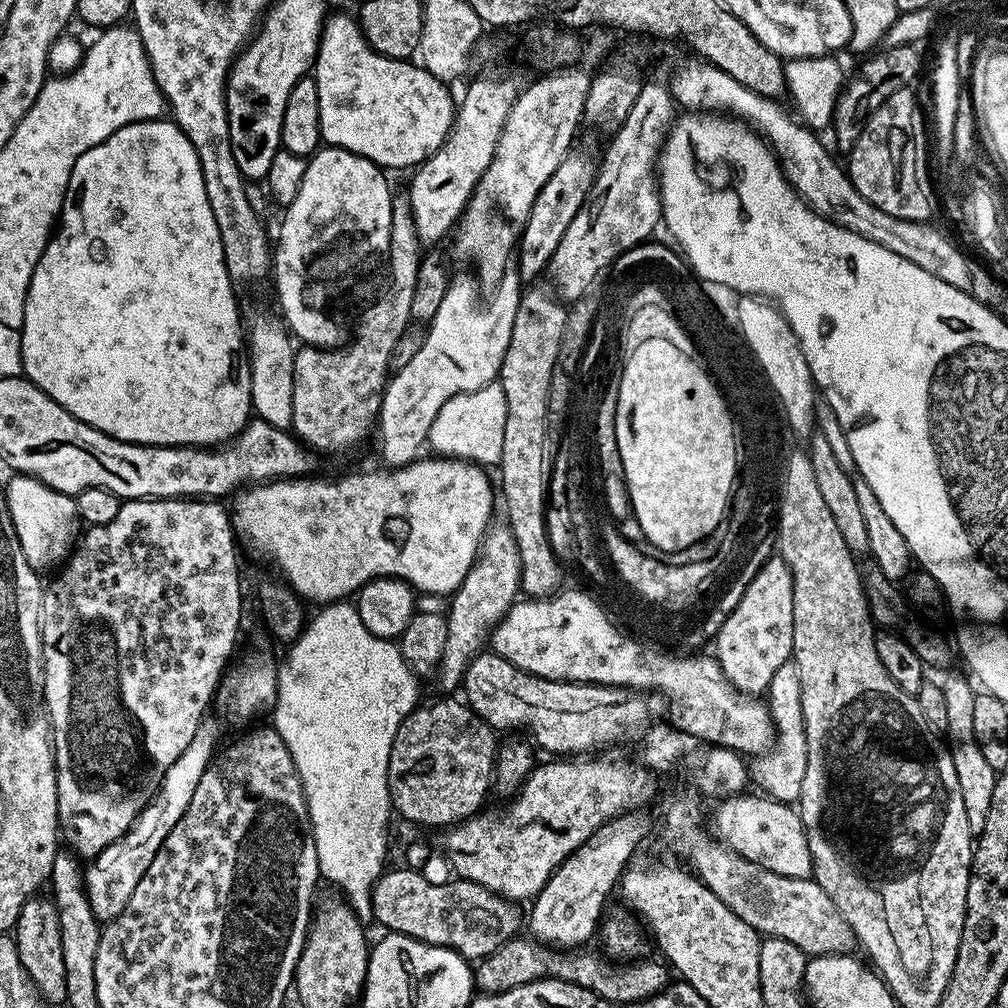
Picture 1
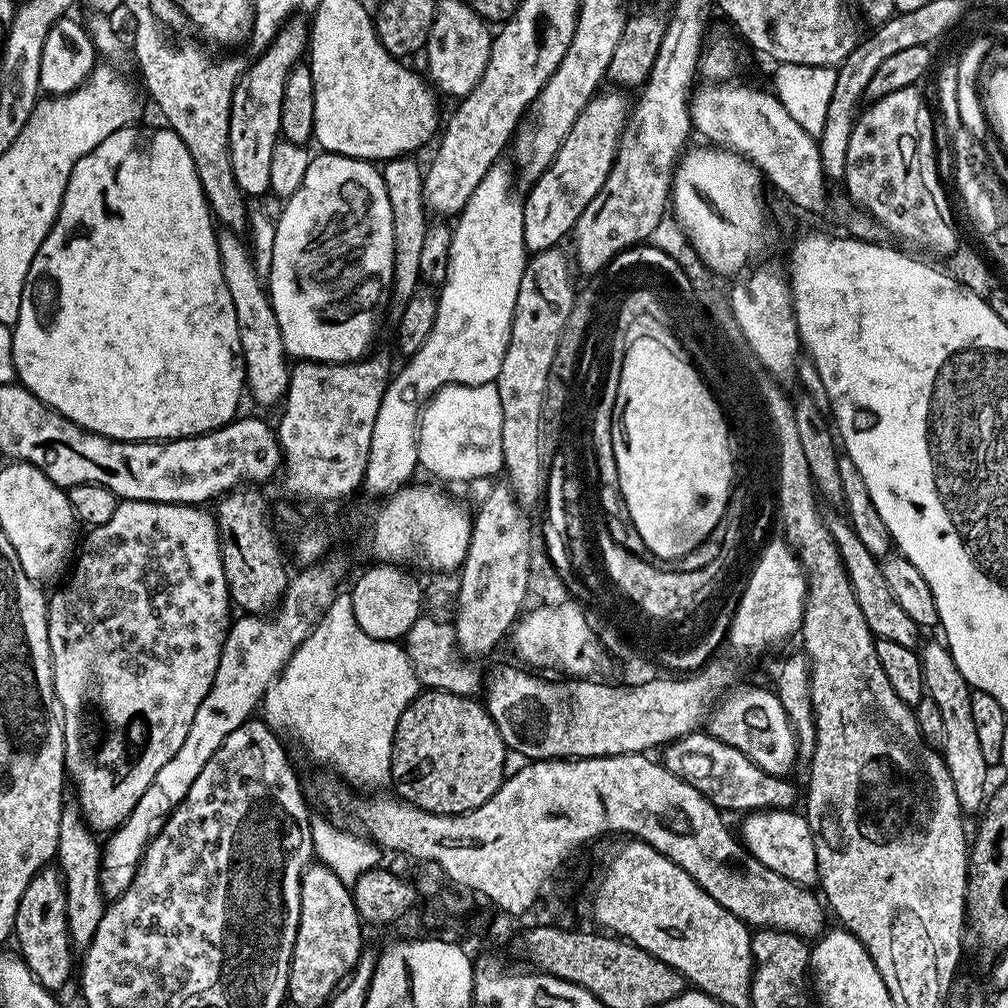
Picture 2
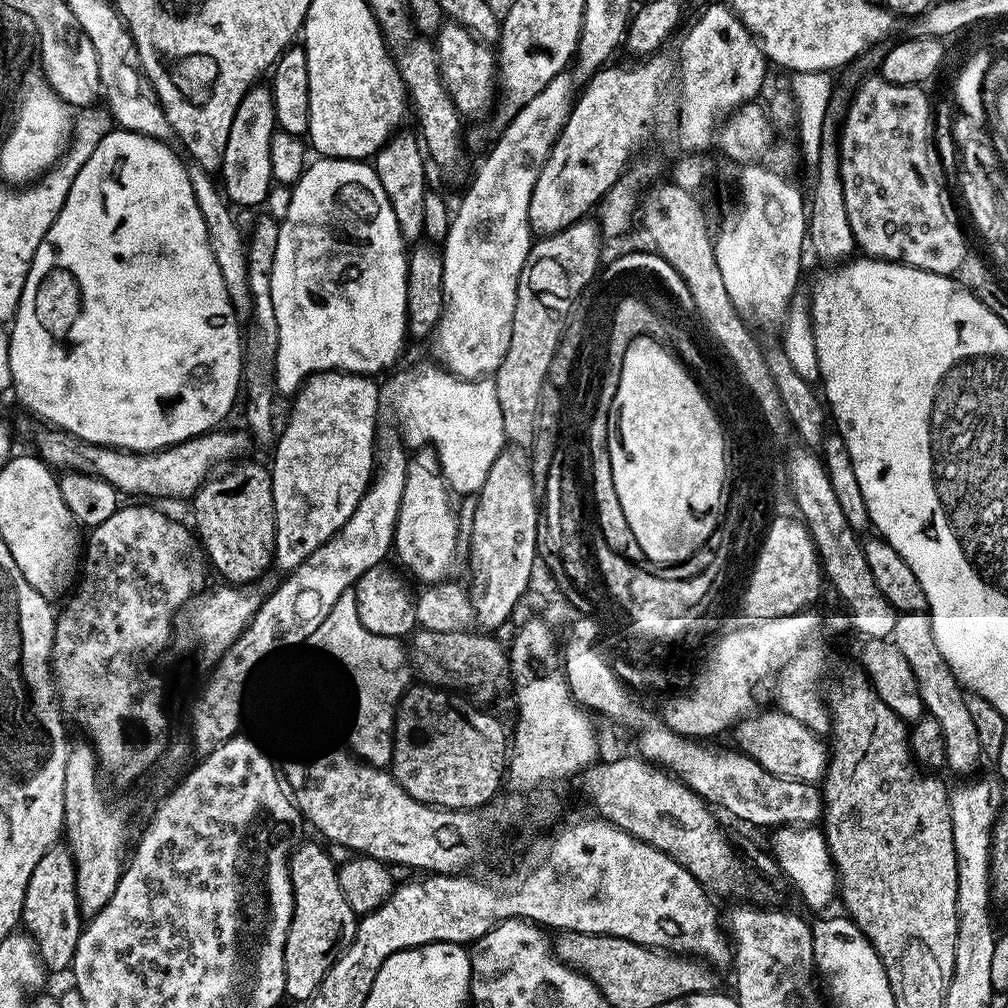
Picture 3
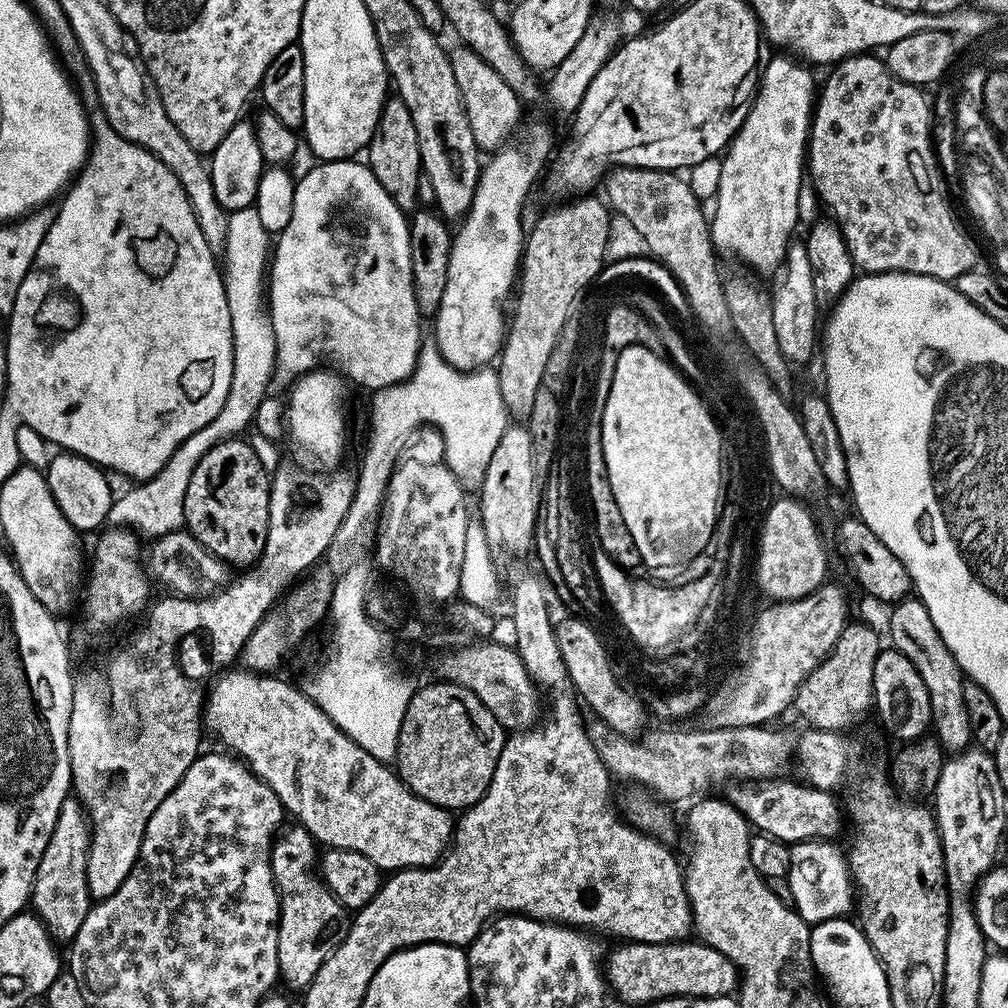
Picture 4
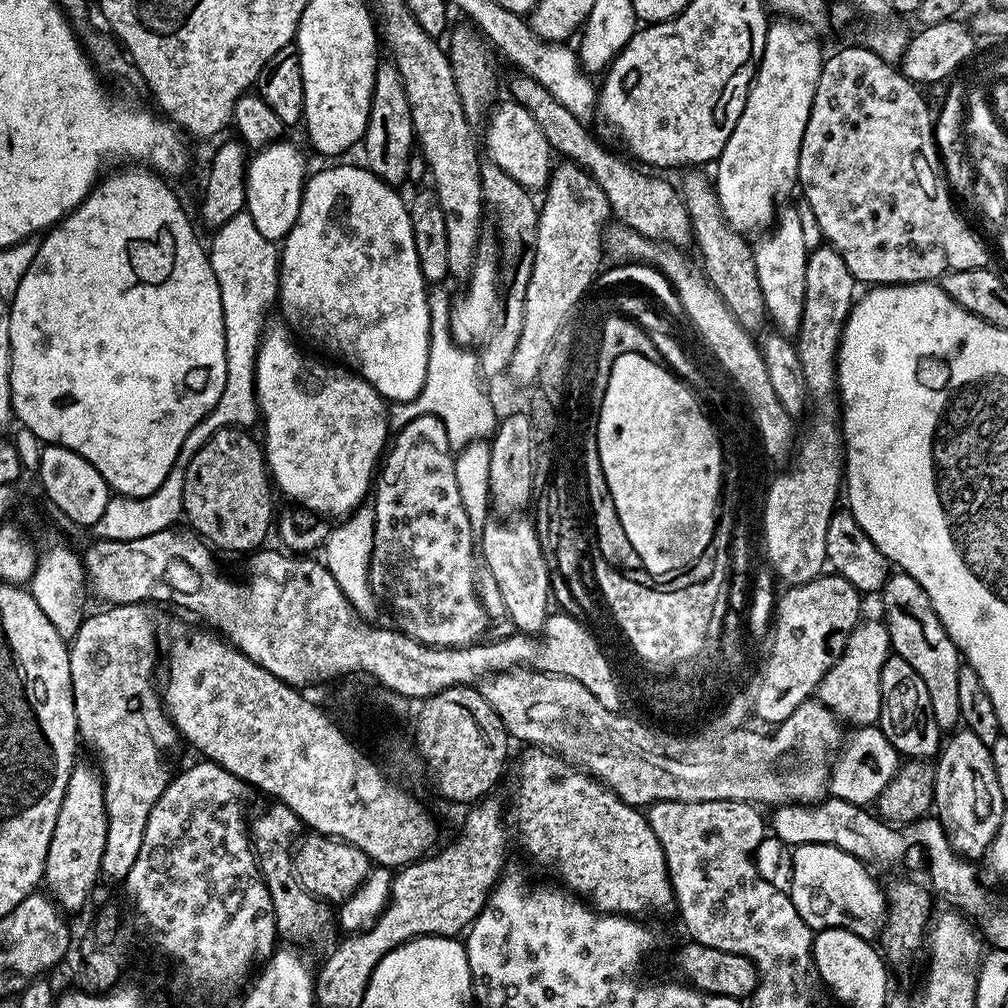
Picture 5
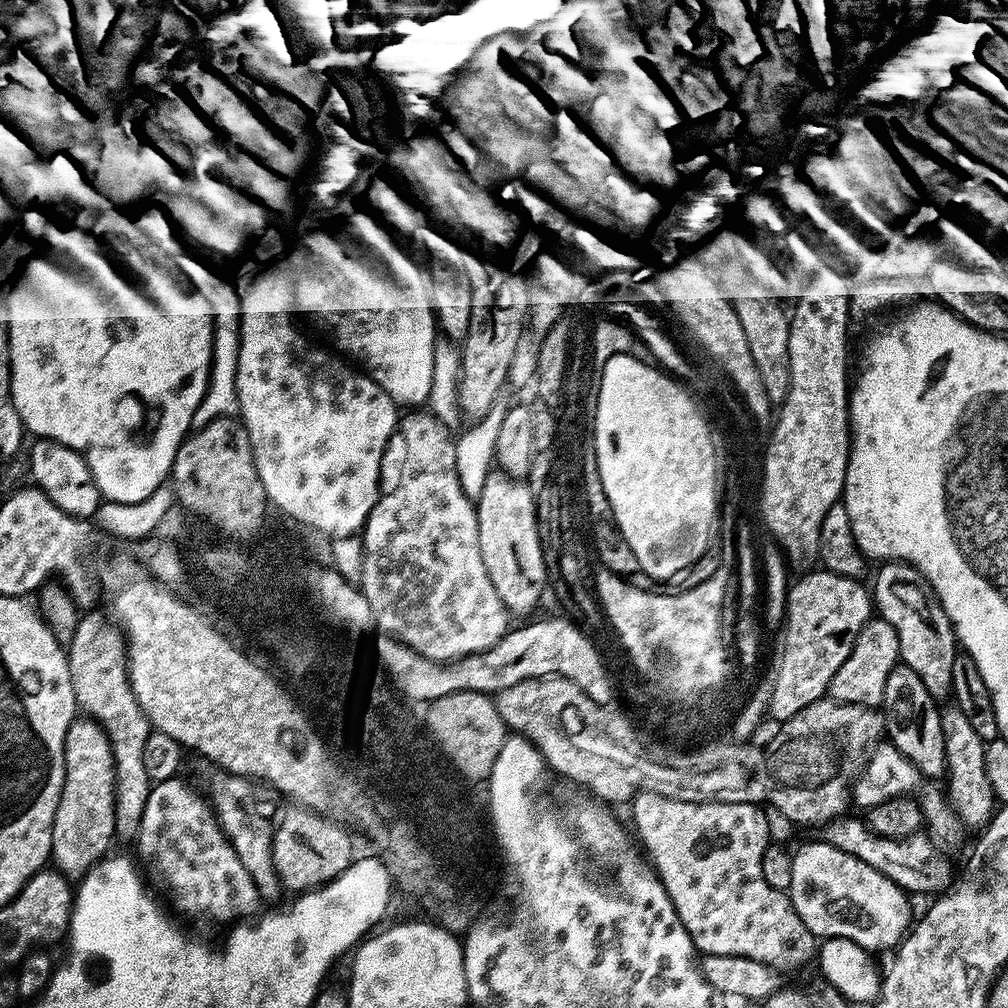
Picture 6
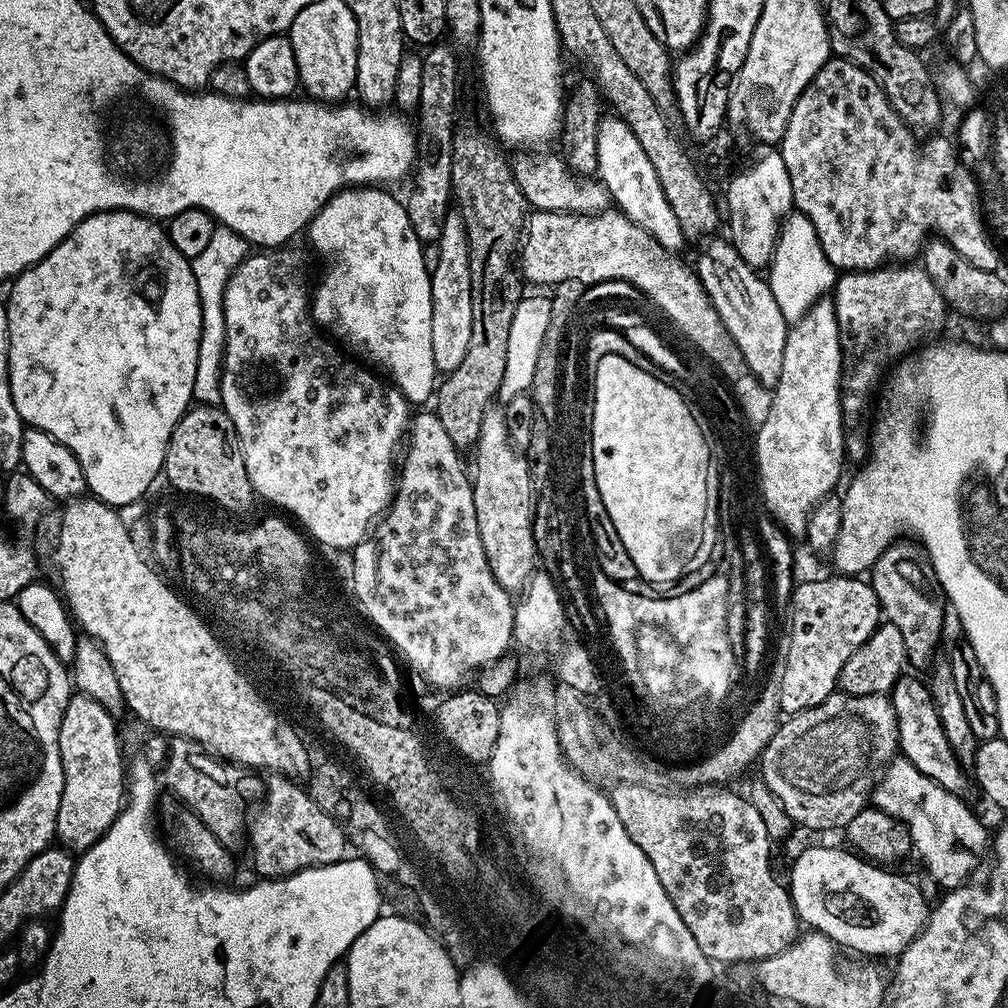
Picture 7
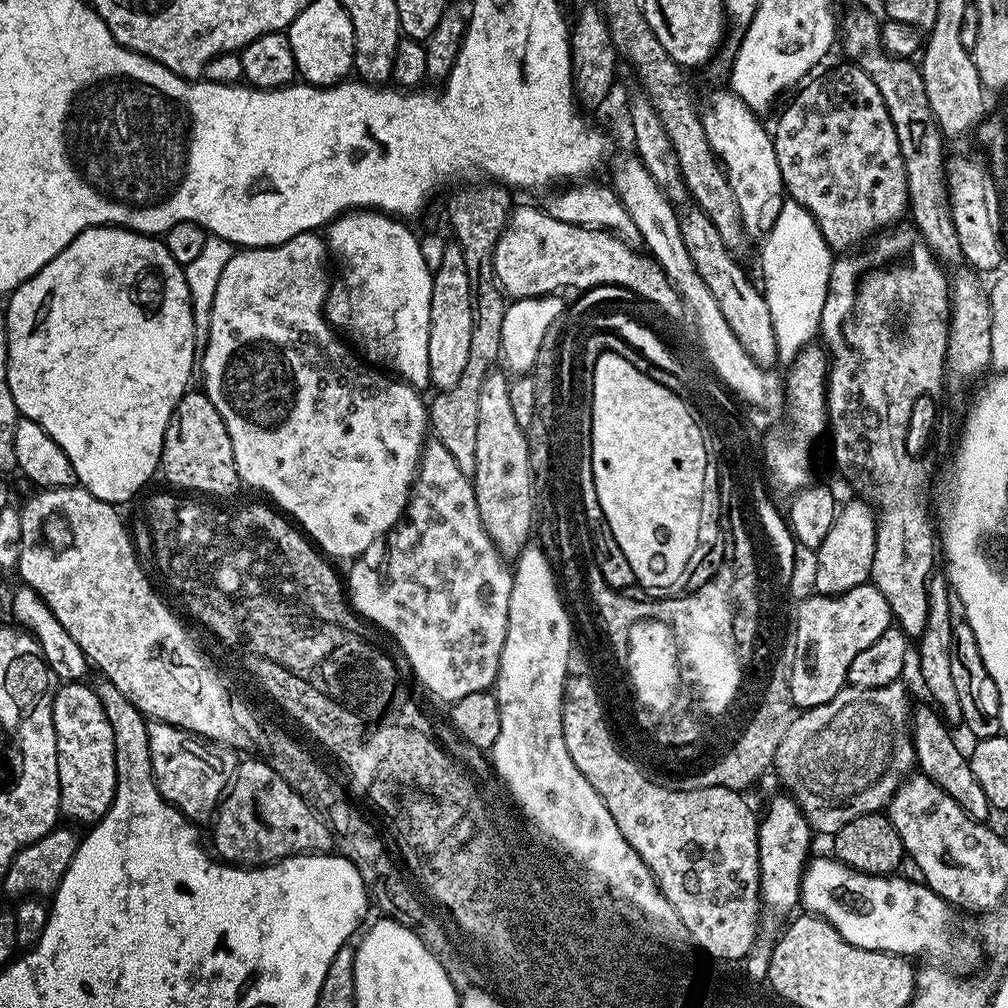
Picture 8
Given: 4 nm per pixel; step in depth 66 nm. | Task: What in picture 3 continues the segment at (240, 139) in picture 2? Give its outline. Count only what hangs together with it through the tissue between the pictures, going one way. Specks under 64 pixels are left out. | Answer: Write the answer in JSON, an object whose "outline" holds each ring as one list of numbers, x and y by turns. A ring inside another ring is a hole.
{"outline":[[253,86,238,102,238,110,234,110,234,122,230,122,230,138,226,138,226,154,222,158,222,166,218,173,222,191,233,205,241,209,256,210,260,203,268,196,268,191,274,188,272,179,272,167,270,166,270,142,272,136,278,131,276,127,276,115,274,114,274,102,272,101,271,87]]}

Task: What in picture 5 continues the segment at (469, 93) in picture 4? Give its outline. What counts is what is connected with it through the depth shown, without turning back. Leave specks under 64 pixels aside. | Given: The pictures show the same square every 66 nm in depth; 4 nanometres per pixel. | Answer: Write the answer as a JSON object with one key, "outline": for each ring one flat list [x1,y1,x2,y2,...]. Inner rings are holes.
{"outline":[[511,98,502,100,491,109,487,117,488,129,484,132,484,144,482,140,483,151,486,156,488,151,487,159,497,164,506,174,510,174,514,182,529,190,543,189,548,183,550,169,554,164,554,153,547,144,546,135,531,116,530,110]]}

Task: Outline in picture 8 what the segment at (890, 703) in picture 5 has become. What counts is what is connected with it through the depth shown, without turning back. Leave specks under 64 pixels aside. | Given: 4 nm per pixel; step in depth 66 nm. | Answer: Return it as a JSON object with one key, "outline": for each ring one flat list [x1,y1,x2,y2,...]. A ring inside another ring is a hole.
{"outline":[[930,706,929,708,913,707,910,719,919,771,936,783,939,788,946,790,946,794,950,794,950,798,954,798,954,802,958,802,958,806,962,806,962,810,970,814,970,818,981,822,987,821,988,812,993,811,993,806,986,798,986,793,982,791,982,786,978,786,977,780,974,779,974,770,970,770,968,756,960,753,959,746,952,741,952,736,947,732,949,729,941,715]]}

